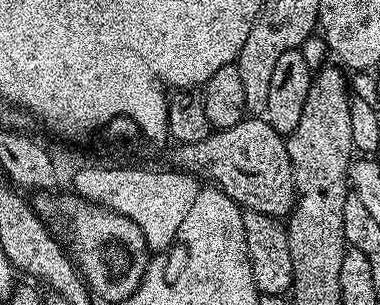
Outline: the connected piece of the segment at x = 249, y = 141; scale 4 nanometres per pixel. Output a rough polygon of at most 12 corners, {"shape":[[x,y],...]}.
{"shape":[[264,117],[181,146],[176,165],[245,210],[284,219],[297,200]]}

